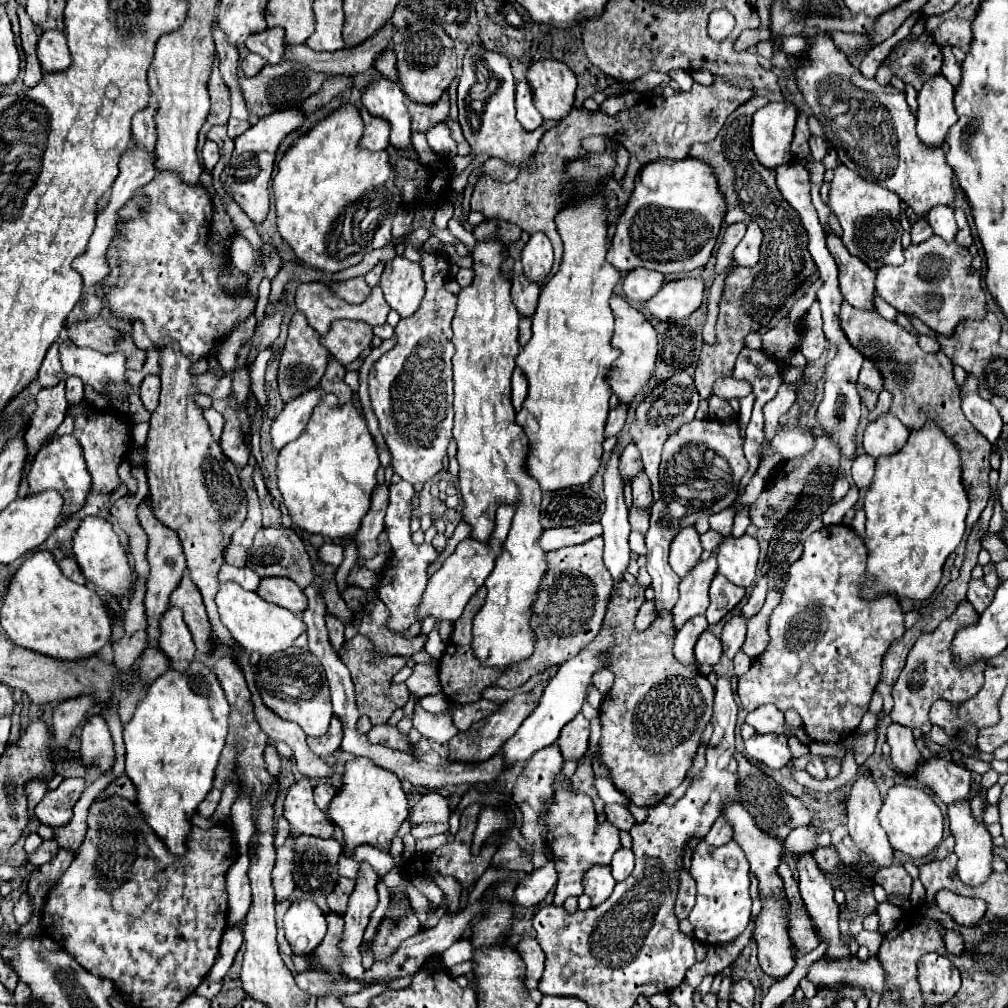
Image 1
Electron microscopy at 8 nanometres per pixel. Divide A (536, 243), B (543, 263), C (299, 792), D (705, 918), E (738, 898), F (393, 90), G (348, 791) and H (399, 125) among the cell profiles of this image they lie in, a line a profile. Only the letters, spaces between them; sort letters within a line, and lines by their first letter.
A B
C
D E
F H
G

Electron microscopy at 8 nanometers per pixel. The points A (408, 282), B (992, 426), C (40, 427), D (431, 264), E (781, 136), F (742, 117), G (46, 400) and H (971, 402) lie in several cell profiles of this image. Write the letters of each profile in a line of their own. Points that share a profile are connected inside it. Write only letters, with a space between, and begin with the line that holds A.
A
B H
C G
D
E
F

